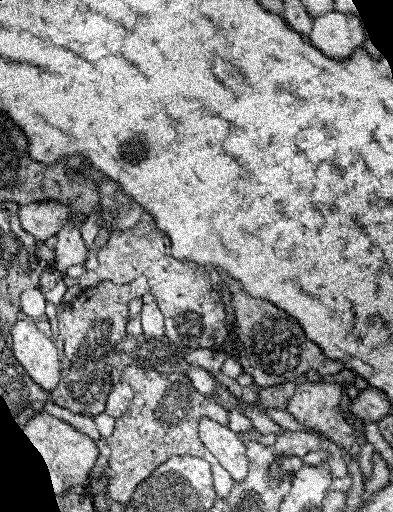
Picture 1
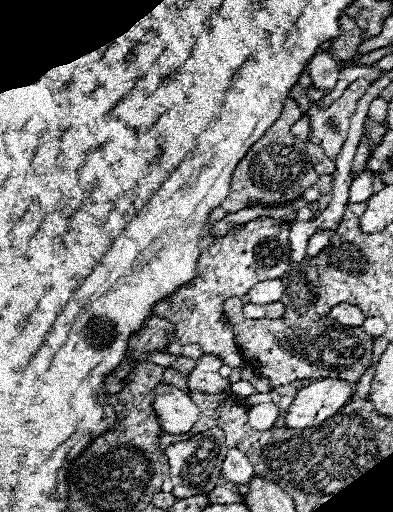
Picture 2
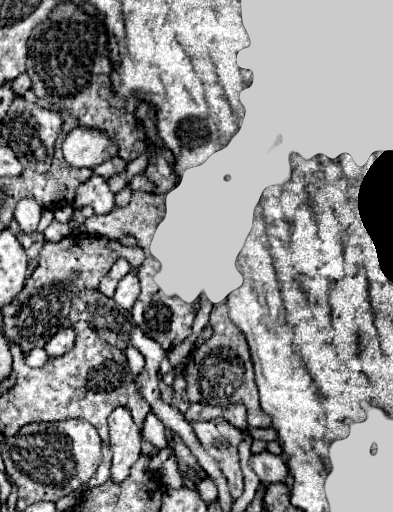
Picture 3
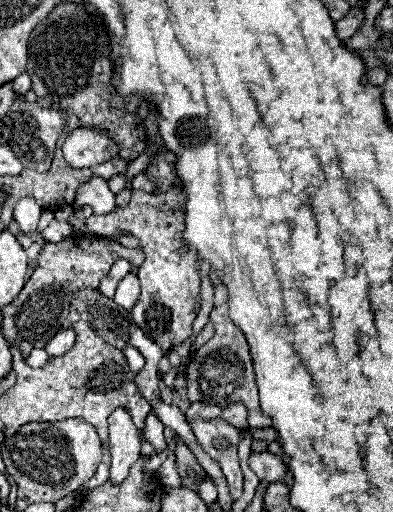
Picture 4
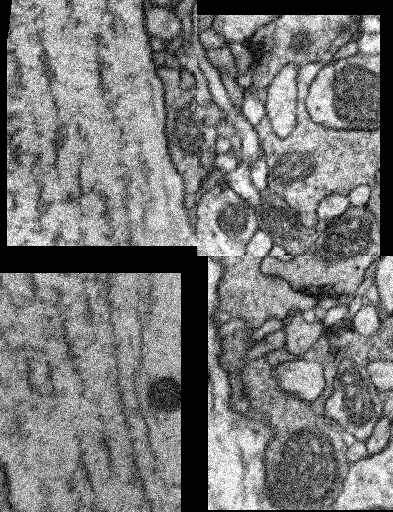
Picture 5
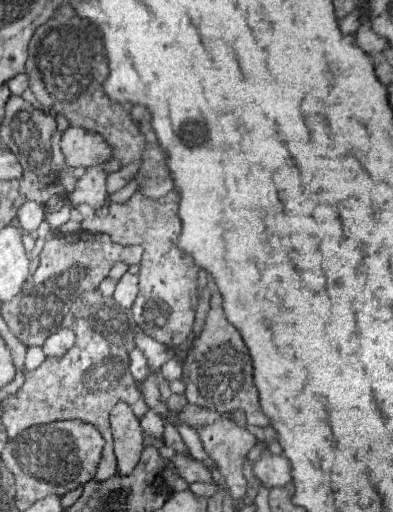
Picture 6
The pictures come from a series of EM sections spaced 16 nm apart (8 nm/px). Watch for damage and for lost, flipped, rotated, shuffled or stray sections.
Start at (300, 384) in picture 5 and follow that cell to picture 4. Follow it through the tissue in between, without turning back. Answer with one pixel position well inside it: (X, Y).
(87, 147)

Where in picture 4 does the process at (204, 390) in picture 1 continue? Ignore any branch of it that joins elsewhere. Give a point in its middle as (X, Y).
(137, 361)

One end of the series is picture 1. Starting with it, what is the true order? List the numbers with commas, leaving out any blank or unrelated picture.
1, 6, 5, 2, 3, 4

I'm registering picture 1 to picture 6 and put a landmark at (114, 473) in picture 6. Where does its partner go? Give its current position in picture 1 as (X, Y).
(232, 486)

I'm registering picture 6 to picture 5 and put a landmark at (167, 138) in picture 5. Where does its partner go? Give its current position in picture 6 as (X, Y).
(249, 356)

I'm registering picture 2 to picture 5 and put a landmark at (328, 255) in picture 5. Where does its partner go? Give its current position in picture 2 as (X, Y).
(310, 347)

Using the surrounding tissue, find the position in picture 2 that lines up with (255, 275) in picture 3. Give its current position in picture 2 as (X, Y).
(177, 198)

